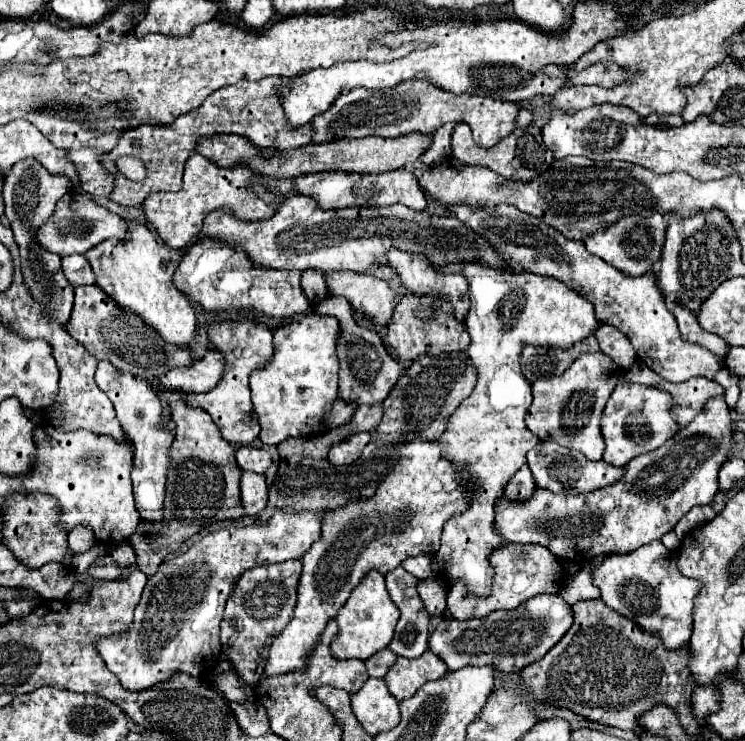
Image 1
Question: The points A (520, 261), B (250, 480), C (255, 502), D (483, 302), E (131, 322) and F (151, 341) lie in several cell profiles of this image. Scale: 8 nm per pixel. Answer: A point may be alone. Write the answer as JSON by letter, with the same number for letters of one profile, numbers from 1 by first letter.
{"A":1,"B":2,"C":2,"D":3,"E":4,"F":4}

